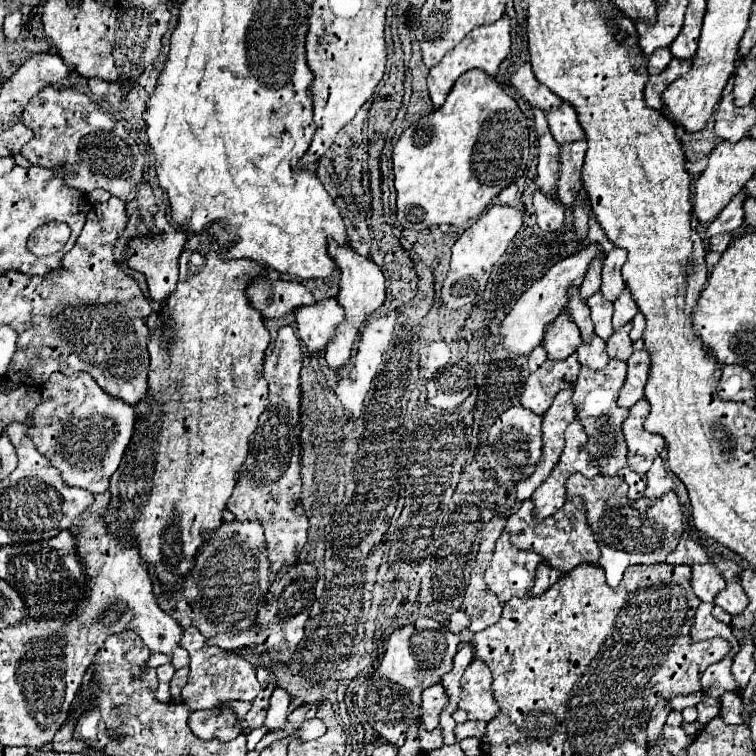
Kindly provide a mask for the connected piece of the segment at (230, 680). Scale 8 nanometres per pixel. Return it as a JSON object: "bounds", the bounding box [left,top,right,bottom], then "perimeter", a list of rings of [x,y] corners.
{"bounds":[180,627,260,711],"perimeter":[[[196,627],[184,629],[180,645],[190,653],[190,675],[188,675],[186,687],[182,689],[182,703],[190,711],[214,709],[216,705],[220,705],[224,701],[232,701],[232,699],[242,699],[242,701],[256,699],[256,695],[260,691],[260,683],[256,679],[254,667],[250,663],[246,663],[242,657],[228,653],[220,647],[208,645]]]}

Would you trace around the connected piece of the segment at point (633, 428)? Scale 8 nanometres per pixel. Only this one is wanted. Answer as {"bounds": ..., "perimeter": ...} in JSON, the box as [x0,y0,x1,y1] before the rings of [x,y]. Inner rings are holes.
{"bounds":[624,399,664,473],"perimeter":[[[642,399],[630,409],[630,415],[624,421],[624,437],[628,443],[628,465],[636,473],[646,473],[652,461],[664,449],[664,439],[644,429],[648,411],[650,411],[650,403]]]}

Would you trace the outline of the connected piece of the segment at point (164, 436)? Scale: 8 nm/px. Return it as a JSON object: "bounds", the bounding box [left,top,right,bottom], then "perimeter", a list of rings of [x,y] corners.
{"bounds":[104,233,270,591],"perimeter":[[[200,233],[200,235],[194,235],[192,239],[188,239],[188,247],[182,251],[182,257],[180,257],[180,279],[176,283],[176,289],[162,303],[160,313],[152,313],[146,319],[146,325],[150,329],[150,337],[148,337],[148,353],[150,353],[148,393],[142,401],[138,401],[138,405],[134,405],[134,411],[136,411],[134,435],[128,443],[128,449],[124,453],[120,467],[110,477],[112,499],[104,511],[104,519],[108,521],[108,525],[114,525],[114,529],[122,529],[120,537],[134,535],[134,539],[138,539],[136,543],[140,547],[142,559],[154,567],[156,577],[166,585],[168,591],[172,591],[174,585],[180,583],[180,579],[192,569],[196,551],[204,543],[204,535],[214,533],[222,525],[222,511],[226,509],[226,501],[230,499],[232,489],[236,485],[236,475],[240,471],[240,465],[244,463],[244,459],[248,455],[248,439],[258,425],[260,413],[268,405],[268,385],[266,385],[266,379],[262,377],[262,365],[264,365],[264,353],[266,353],[268,343],[270,343],[270,333],[264,327],[262,313],[256,311],[246,299],[246,287],[254,277],[260,277],[262,267],[256,265],[254,261],[224,261],[222,257],[218,257],[218,247],[220,245],[208,233]]]}

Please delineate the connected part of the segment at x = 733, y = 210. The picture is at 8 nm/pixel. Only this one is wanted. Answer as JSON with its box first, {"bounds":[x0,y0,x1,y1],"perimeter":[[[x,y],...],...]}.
{"bounds":[706,193,746,237],"perimeter":[[[738,193],[738,195],[728,203],[728,207],[708,225],[708,231],[706,231],[708,237],[714,237],[714,235],[720,235],[720,233],[730,233],[730,231],[740,229],[740,225],[742,225],[742,215],[744,215],[744,209],[742,209],[744,197],[746,197],[744,193]]]}

